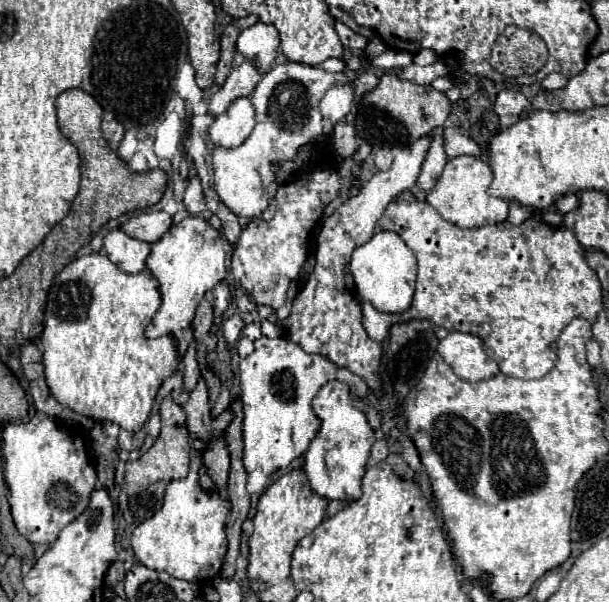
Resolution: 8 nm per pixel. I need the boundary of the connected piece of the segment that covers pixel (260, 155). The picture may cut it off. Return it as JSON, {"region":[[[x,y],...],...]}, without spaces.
{"region":[[[297,62],[273,64],[273,68],[261,78],[251,102],[255,108],[255,130],[239,148],[215,148],[213,172],[215,192],[219,200],[235,214],[243,218],[257,218],[267,208],[265,184],[275,180],[275,172],[281,162],[293,160],[303,144],[323,140],[323,118],[319,112],[321,96],[335,84],[351,84],[345,74],[329,74],[319,66],[307,66]]]}

